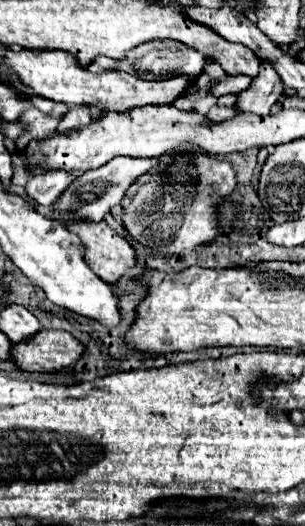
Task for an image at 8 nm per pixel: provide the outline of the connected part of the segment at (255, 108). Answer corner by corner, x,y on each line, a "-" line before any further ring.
270,64
260,66
260,74
252,80
252,86
238,94
236,110
268,116
270,108
282,94
282,80

